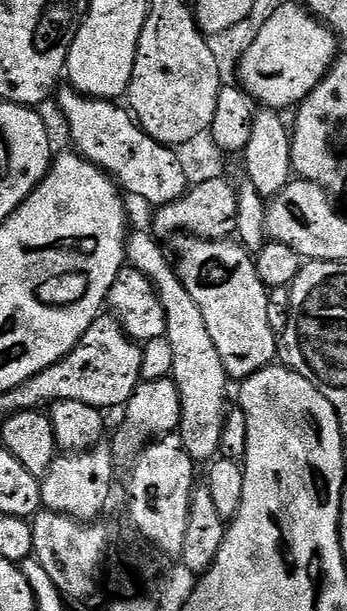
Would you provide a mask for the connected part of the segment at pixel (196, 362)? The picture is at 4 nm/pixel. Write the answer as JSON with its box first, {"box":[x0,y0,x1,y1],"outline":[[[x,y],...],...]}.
{"box":[126,231,230,464],"outline":[[[134,231],[127,237],[126,259],[129,267],[140,270],[150,281],[153,282],[157,290],[161,305],[164,306],[165,318],[168,321],[165,336],[168,338],[172,347],[173,370],[171,377],[177,390],[180,391],[181,400],[181,422],[179,424],[178,435],[184,442],[184,448],[195,463],[202,464],[213,461],[219,453],[220,437],[223,434],[224,422],[228,411],[228,386],[230,379],[227,371],[224,370],[224,364],[220,359],[220,354],[216,351],[216,344],[209,337],[208,326],[205,325],[204,316],[200,313],[200,308],[188,294],[187,288],[179,280],[177,269],[173,266],[169,255],[164,254],[160,243],[149,231]]]}

